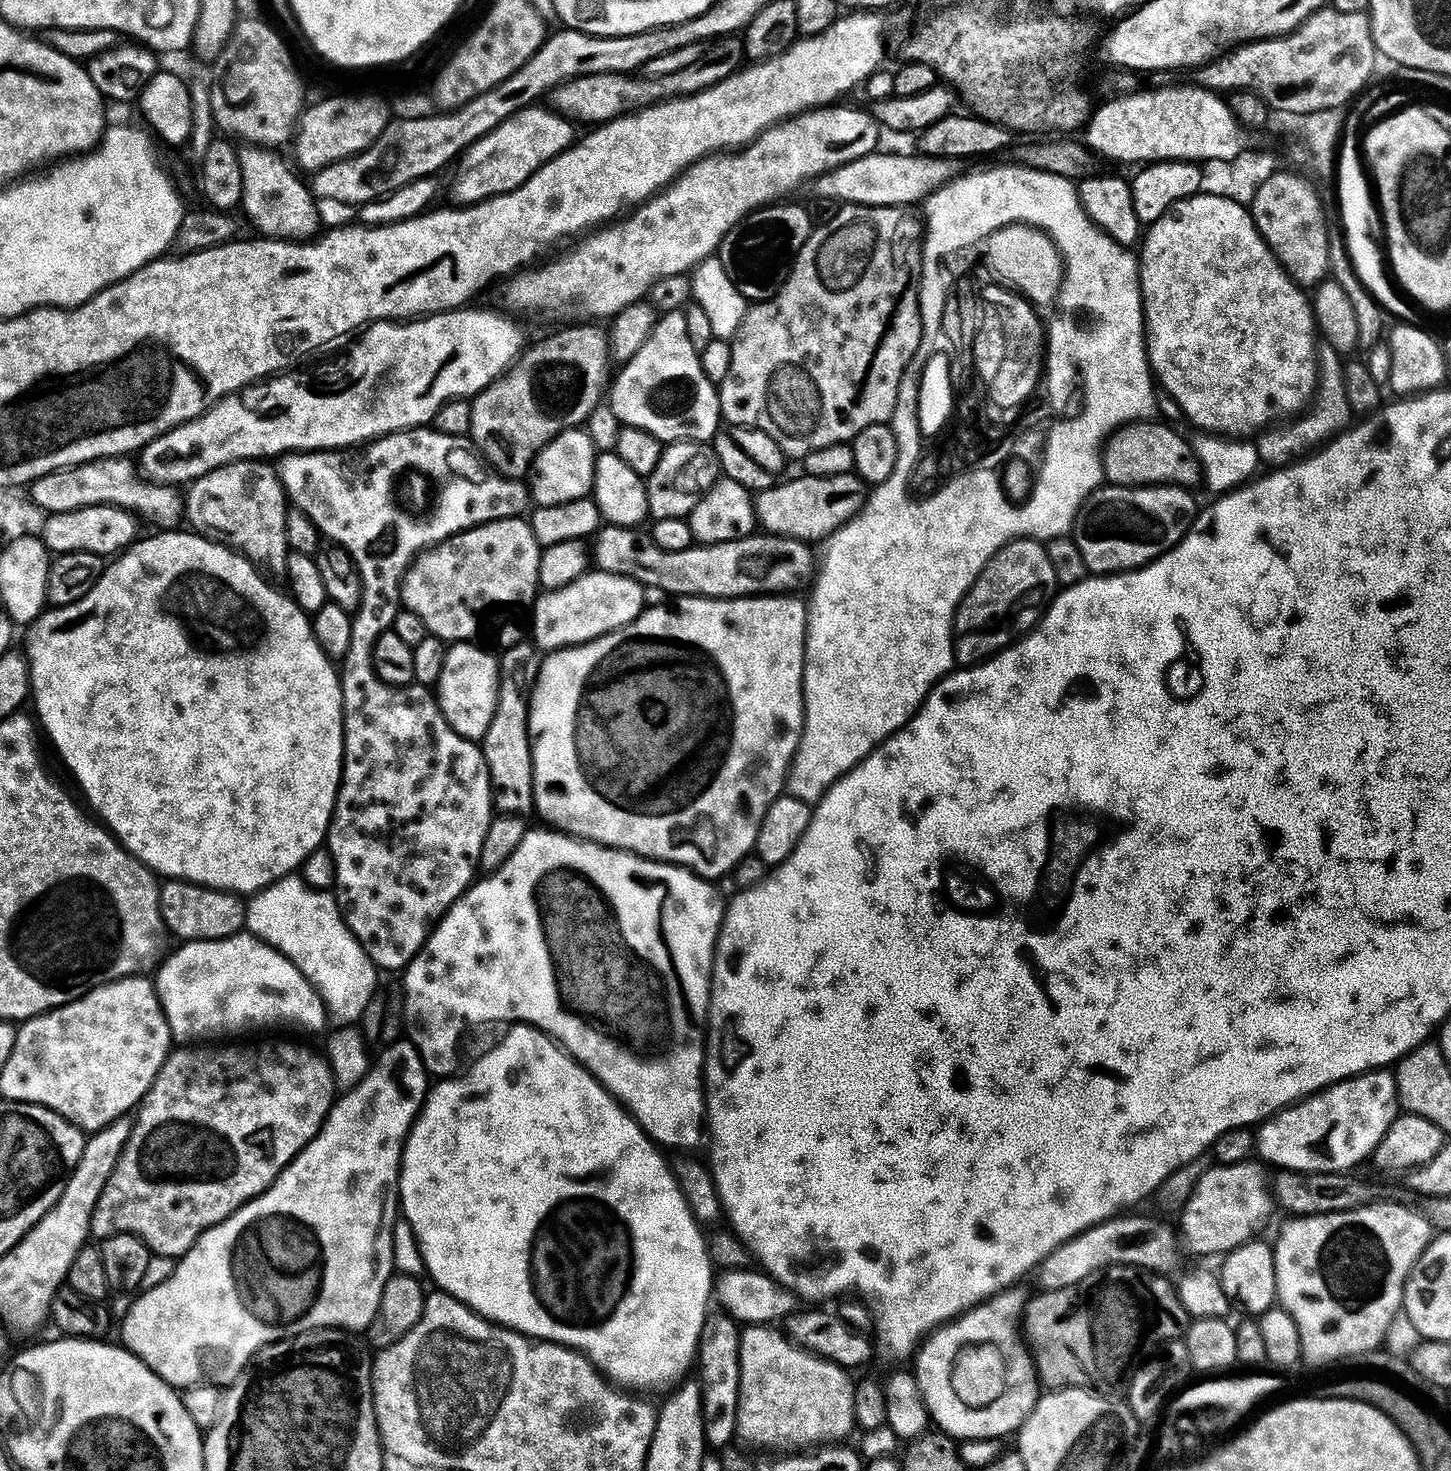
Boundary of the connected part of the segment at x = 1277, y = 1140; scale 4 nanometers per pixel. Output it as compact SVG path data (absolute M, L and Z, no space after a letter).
M1388 1070L1365 1072L1362 1076L1354 1076L1317 1092L1315 1096L1309 1096L1292 1107L1285 1108L1283 1112L1276 1113L1271 1120L1264 1121L1258 1128L1256 1152L1261 1161L1267 1162L1276 1170L1351 1173L1367 1156L1369 1159L1375 1153L1376 1147L1380 1145L1382 1138L1386 1138L1390 1126L1401 1112L1395 1075Z

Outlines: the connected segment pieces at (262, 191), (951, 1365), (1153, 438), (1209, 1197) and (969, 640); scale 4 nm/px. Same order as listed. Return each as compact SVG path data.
M244 146L239 149L239 157L242 170L242 211L248 215L248 220L257 228L261 237L270 240L291 240L293 242L311 242L321 235L320 212L318 201L312 195L309 185L299 180L291 167L284 165L284 160L271 148L258 148L255 146Z
M1014 1286L1005 1290L1000 1295L971 1308L963 1316L957 1316L955 1320L937 1327L931 1333L933 1336L929 1335L915 1353L916 1384L920 1387L920 1396L924 1400L931 1423L941 1433L951 1436L957 1442L999 1441L1002 1436L1008 1436L1011 1432L1012 1435L1019 1433L1021 1425L1028 1420L1039 1400L1042 1392L1039 1373L1022 1333L1024 1311L1032 1294L1031 1291L1020 1287L1024 1286Z
M1164 422L1156 423L1130 424L1109 439L1103 449L1104 472L1109 485L1122 488L1175 486L1192 490L1195 489L1196 483L1201 483L1200 462L1192 450L1191 443L1187 439L1183 440L1172 429L1175 427Z
M1260 1162L1209 1167L1201 1180L1197 1182L1196 1189L1192 1191L1192 1196L1188 1199L1187 1204L1183 1205L1184 1217L1181 1218L1180 1224L1178 1223L1187 1251L1189 1248L1196 1256L1223 1258L1233 1252L1235 1248L1240 1248L1243 1244L1251 1244L1253 1240L1257 1239L1261 1235L1260 1231L1271 1222L1272 1215L1278 1212L1273 1181L1267 1171L1269 1172L1269 1169Z
M1021 538L1007 544L1001 552L988 563L983 578L968 591L968 596L956 613L954 643L956 646L956 664L960 666L976 666L981 662L1001 653L1013 641L1019 642L1031 633L1040 623L1042 613L1051 605L1058 592L1058 583L1048 549L1039 540Z

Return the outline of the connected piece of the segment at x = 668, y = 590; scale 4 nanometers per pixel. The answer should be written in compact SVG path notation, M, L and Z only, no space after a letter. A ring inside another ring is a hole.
M619 526L601 527L595 537L596 564L595 567L602 572L609 572L615 576L625 576L637 580L645 589L657 588L665 592L665 597L677 596L709 596L711 600L738 600L741 598L755 598L761 594L788 594L799 580L813 579L818 564L814 559L809 545L803 540L786 540L782 536L769 536L767 534L753 534L741 538L731 544L718 544L715 546L693 546L686 550L662 550L652 541L647 531L636 528L621 528Z

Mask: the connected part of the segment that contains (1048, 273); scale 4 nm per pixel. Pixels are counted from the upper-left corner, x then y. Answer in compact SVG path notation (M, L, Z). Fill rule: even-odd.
M1008 225L998 230L990 241L990 256L987 261L991 269L1011 287L1023 294L1033 305L1052 305L1056 298L1063 293L1066 279L1065 261L1058 246L1048 233L1035 227L1024 225Z

